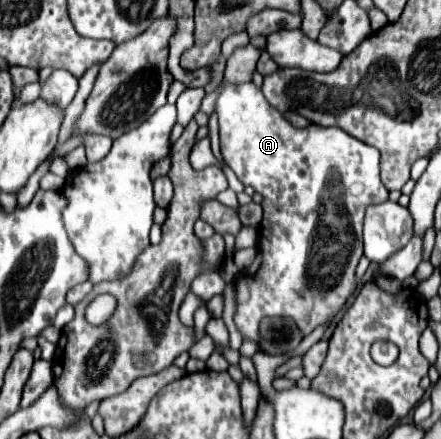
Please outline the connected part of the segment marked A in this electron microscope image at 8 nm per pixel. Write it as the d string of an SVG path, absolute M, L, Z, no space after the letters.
M253 82L221 84L221 94L215 104L219 118L221 154L237 178L255 188L263 196L263 220L259 230L259 258L253 262L243 278L243 288L237 288L235 280L235 326L243 340L251 340L259 346L259 326L263 318L291 318L299 332L309 336L317 326L329 324L337 312L345 306L349 296L357 288L357 264L363 256L361 226L365 208L389 198L387 188L379 178L379 150L349 136L341 128L325 128L311 124L303 130L291 126L291 122L275 110Z

